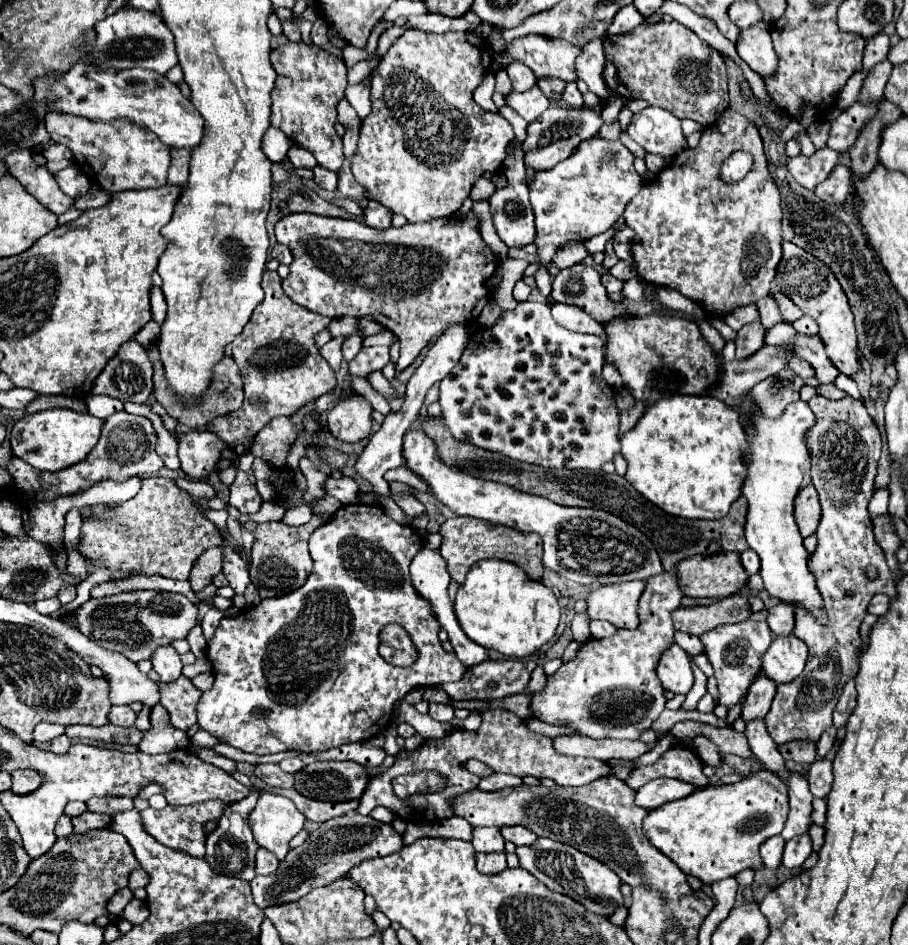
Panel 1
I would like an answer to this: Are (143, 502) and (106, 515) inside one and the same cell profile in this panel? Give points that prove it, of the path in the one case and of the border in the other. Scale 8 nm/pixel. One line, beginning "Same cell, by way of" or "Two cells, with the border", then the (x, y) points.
Same cell, by way of (126, 512)

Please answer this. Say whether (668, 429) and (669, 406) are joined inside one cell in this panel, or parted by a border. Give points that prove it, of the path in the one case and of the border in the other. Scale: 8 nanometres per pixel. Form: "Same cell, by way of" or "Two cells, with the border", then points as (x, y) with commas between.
Same cell, by way of (671, 418)

